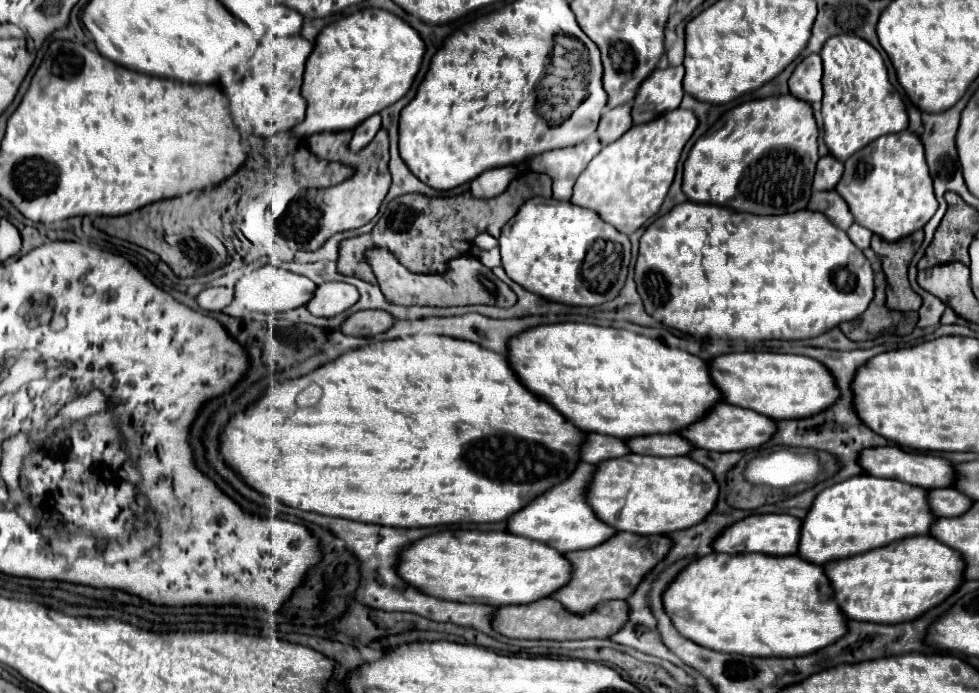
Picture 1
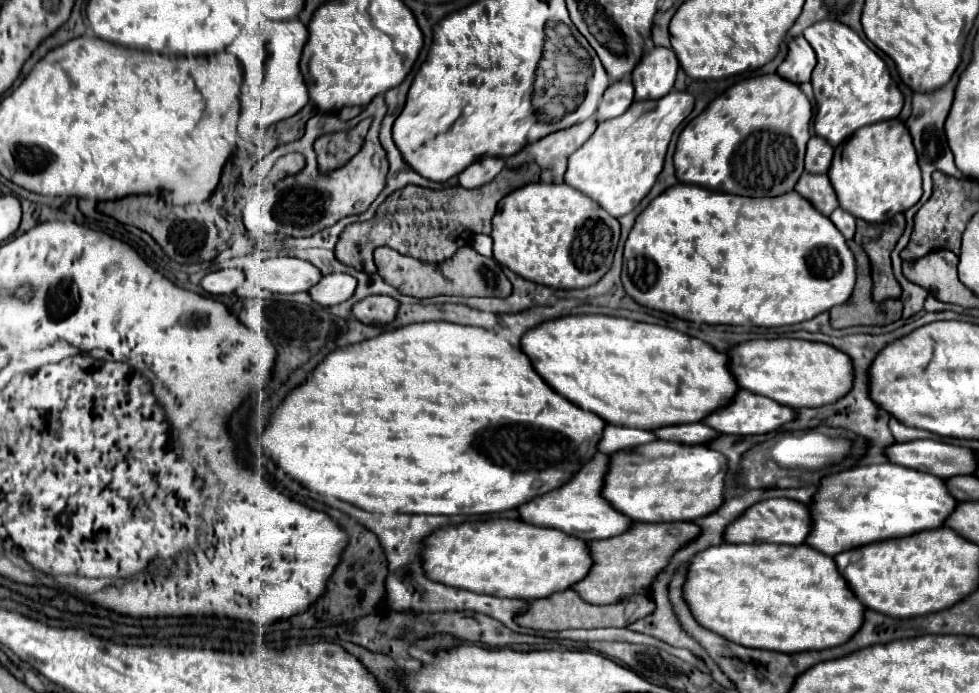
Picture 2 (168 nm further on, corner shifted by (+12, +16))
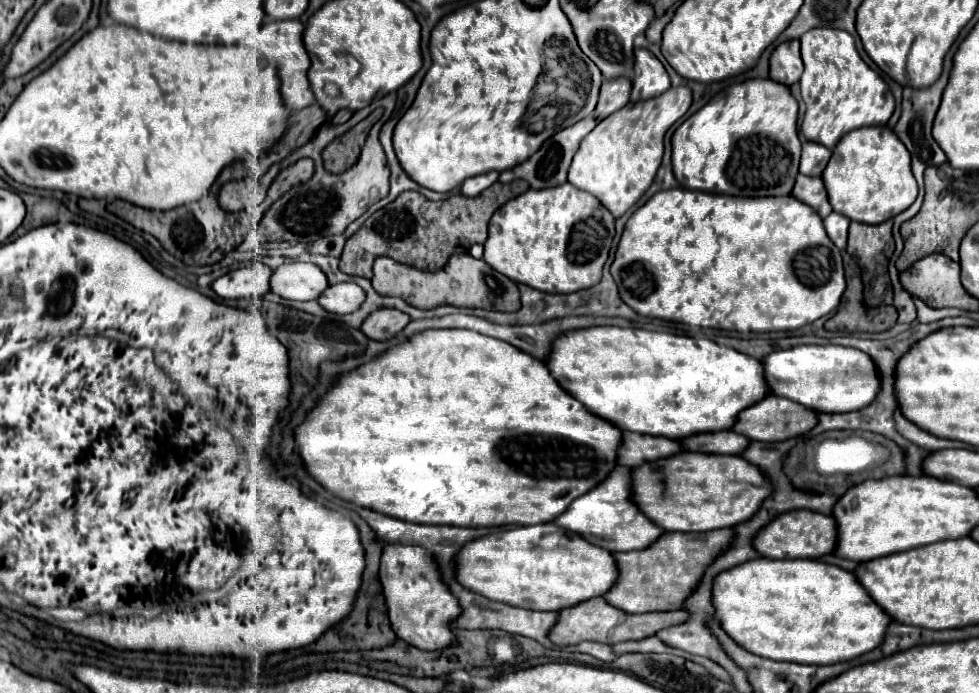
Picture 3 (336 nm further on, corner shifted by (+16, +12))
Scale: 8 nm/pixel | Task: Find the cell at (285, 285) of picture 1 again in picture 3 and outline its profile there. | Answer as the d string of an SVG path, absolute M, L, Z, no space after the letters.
M288 262L274 270L270 290L286 300L316 300L328 286L324 272L316 264Z

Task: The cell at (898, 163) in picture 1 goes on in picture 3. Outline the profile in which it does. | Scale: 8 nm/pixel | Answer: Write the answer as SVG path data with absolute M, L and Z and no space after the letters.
M868 126L848 132L832 150L822 180L832 208L850 220L864 224L882 224L894 218L918 196L918 184L910 170L908 150L888 126Z

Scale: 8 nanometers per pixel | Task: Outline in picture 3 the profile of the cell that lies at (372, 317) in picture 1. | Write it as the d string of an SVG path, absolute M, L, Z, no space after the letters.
M380 308L368 314L360 330L372 340L390 340L408 324L408 320L410 318L404 312L398 312L396 308Z

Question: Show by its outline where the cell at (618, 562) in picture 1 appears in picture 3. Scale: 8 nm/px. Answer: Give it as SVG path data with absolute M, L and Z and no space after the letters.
M728 528L726 530L710 530L710 532L664 532L656 542L652 542L644 550L632 550L632 552L614 552L614 562L618 568L618 578L614 586L604 594L604 600L620 608L624 612L640 614L640 612L654 612L654 610L678 610L682 608L684 598L696 588L704 574L704 564L724 548L724 540L728 540Z

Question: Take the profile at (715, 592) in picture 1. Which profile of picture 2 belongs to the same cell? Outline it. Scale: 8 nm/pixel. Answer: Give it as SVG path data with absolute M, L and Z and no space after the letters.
M722 544L708 548L694 556L688 568L684 596L696 620L708 626L708 630L750 648L768 648L788 654L844 644L864 622L866 608L838 572L834 558L816 552L816 548L808 548L808 544Z

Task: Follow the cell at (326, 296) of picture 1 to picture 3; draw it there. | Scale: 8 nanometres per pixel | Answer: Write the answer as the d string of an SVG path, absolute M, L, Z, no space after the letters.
M340 282L340 284L332 284L328 286L320 298L318 304L334 314L350 314L356 312L356 308L364 302L364 292L360 286L352 284L352 282Z

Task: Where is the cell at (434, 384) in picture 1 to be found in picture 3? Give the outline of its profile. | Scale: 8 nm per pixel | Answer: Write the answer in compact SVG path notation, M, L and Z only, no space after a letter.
M424 330L402 344L390 346L374 360L340 374L334 380L334 386L308 412L306 420L294 428L294 444L304 468L324 490L362 508L384 512L386 516L400 520L412 520L414 524L456 524L476 528L504 524L530 526L552 522L576 496L582 496L606 478L606 474L616 466L620 430L608 420L590 414L578 400L566 394L552 380L542 360L532 360L532 356L518 348L472 330Z

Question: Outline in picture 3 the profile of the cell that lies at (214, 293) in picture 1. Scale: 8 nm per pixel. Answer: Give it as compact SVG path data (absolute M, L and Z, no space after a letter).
M254 262L252 266L238 268L220 276L212 284L212 290L220 298L262 298L270 290L270 276L272 270L268 266L264 266L262 262Z

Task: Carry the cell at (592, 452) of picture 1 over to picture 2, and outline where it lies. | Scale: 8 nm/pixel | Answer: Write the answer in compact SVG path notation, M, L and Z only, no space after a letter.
M606 424L602 440L598 444L600 452L620 452L628 448L636 448L642 444L648 444L656 440L656 434L652 430L640 430L640 428L628 428L628 426L616 426L616 424Z

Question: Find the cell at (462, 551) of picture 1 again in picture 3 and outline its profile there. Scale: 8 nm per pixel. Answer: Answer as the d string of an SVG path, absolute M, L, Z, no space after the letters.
M536 524L536 526L520 526L512 530L498 530L486 534L482 538L470 540L462 546L462 550L454 558L456 580L474 594L486 596L494 602L504 602L510 606L520 606L528 610L560 610L570 604L578 604L580 600L588 600L594 596L602 596L616 582L616 566L612 554L604 548L592 546L582 536L572 534L554 524Z

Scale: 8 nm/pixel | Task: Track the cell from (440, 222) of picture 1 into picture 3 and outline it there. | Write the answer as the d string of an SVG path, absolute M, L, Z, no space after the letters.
M514 180L510 184L496 182L474 198L454 194L442 202L430 202L418 192L402 192L394 202L370 216L364 228L346 240L340 256L340 270L352 276L372 278L372 262L376 256L390 256L420 270L440 270L452 254L468 252L472 242L484 244L488 238L490 216L504 202L526 192L528 188L530 184L526 180Z

